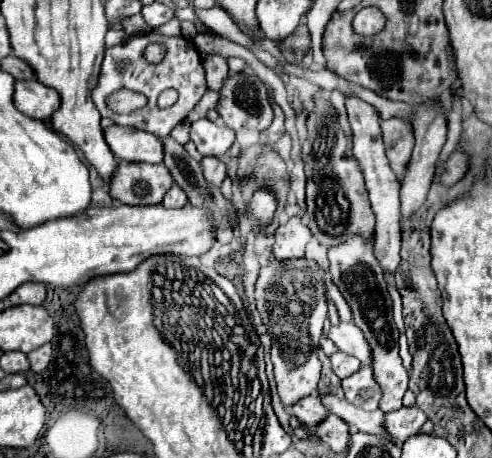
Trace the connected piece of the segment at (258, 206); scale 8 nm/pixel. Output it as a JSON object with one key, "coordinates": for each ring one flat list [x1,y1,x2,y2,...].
{"coordinates":[[257,190,253,194,253,202,251,202,249,210,255,216,257,224,265,230,273,218,273,212,275,212,275,196,269,190]]}

